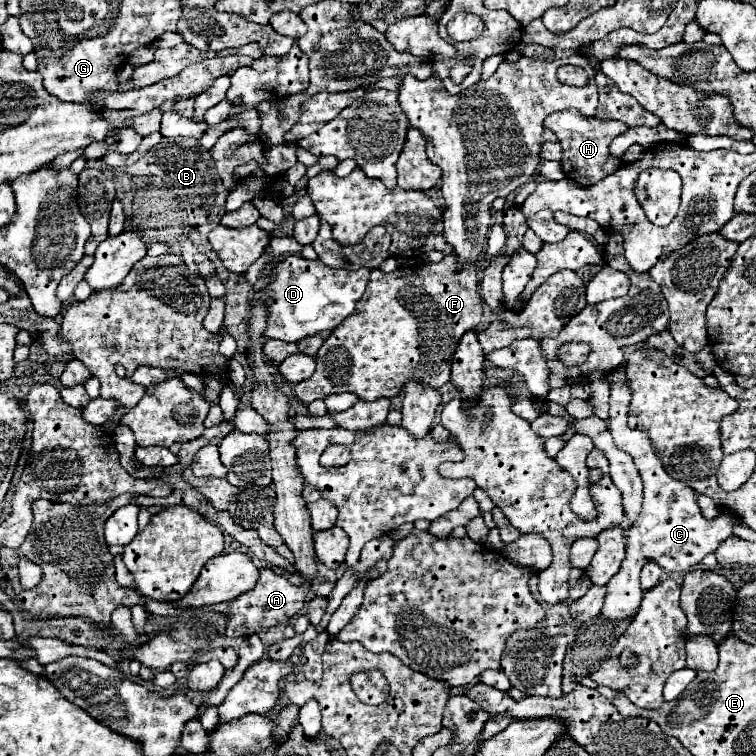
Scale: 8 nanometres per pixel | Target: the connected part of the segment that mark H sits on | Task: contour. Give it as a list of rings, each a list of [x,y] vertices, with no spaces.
[[[564,110],[564,112],[556,112],[550,114],[544,120],[544,126],[548,130],[552,130],[558,138],[558,142],[562,144],[562,170],[566,174],[566,178],[574,180],[580,186],[592,186],[598,180],[606,178],[608,174],[616,172],[620,168],[620,160],[614,158],[610,154],[610,142],[612,138],[616,138],[618,134],[626,132],[628,126],[624,122],[604,122],[598,118],[586,118],[576,110]]]

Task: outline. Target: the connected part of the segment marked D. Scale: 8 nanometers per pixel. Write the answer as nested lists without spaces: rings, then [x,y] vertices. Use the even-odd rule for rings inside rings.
[[[288,256],[276,264],[272,282],[264,288],[264,298],[268,298],[270,318],[266,338],[276,338],[284,342],[298,342],[312,334],[328,334],[340,326],[354,310],[368,284],[370,270],[360,268],[356,272],[344,268],[328,268],[320,260],[306,260],[302,256]]]

